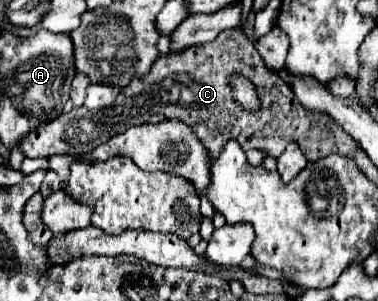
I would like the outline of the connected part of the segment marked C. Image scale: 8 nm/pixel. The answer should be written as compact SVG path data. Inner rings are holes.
M226 29L212 43L160 57L144 77L132 77L110 107L96 111L88 107L74 107L70 113L56 117L56 121L28 131L18 141L18 147L26 157L50 157L58 153L86 155L92 153L96 145L102 145L110 137L124 133L134 125L146 123L156 113L164 113L168 119L180 119L192 125L214 159L218 159L230 139L236 139L244 151L258 149L270 157L278 157L290 141L296 141L310 163L330 153L354 157L354 153L360 151L356 141L352 141L352 137L348 137L348 133L344 133L344 129L340 129L340 125L336 125L328 115L320 115L318 111L312 113L300 105L294 91L282 81L282 77L266 69L254 43L242 33L242 29ZM232 75L242 75L252 81L260 99L258 111L252 113L234 99L230 87Z

